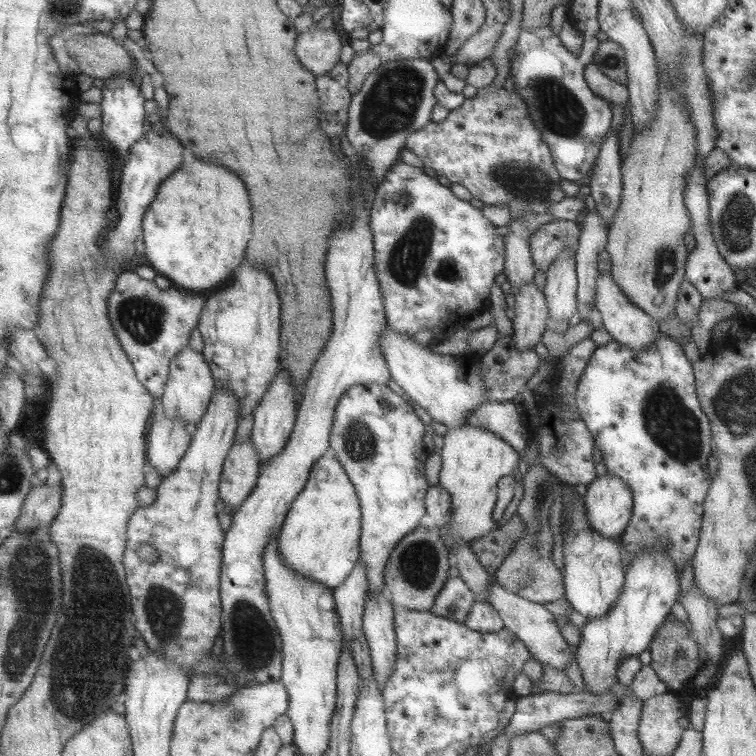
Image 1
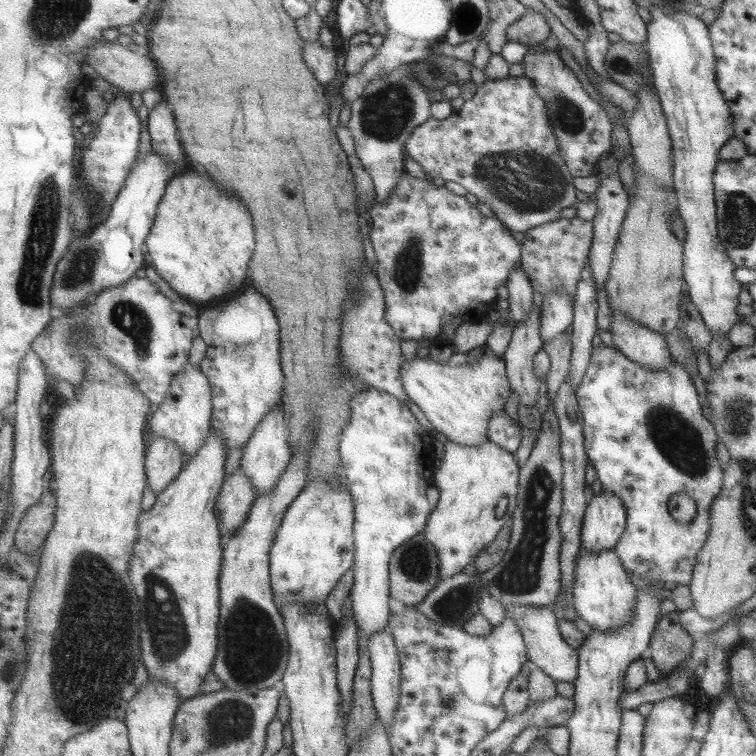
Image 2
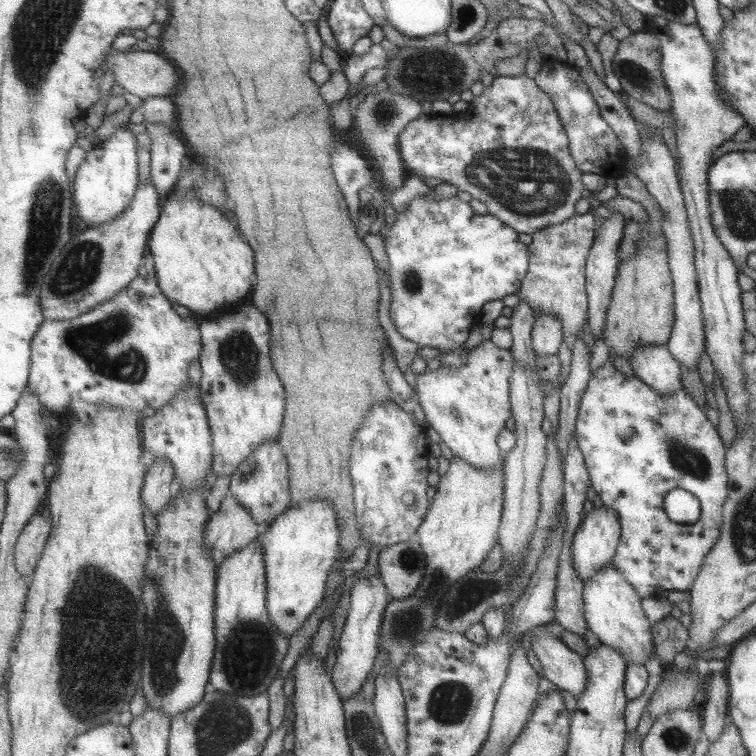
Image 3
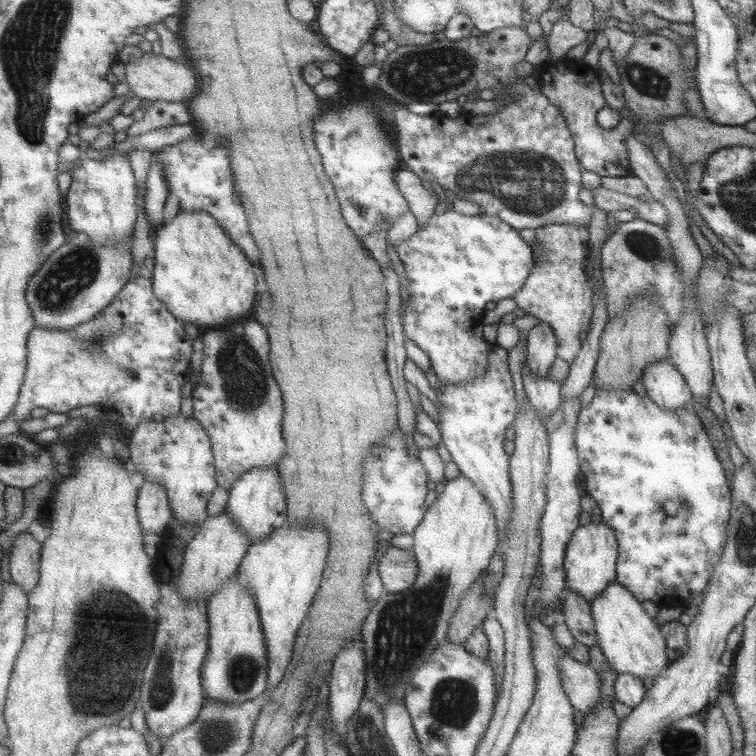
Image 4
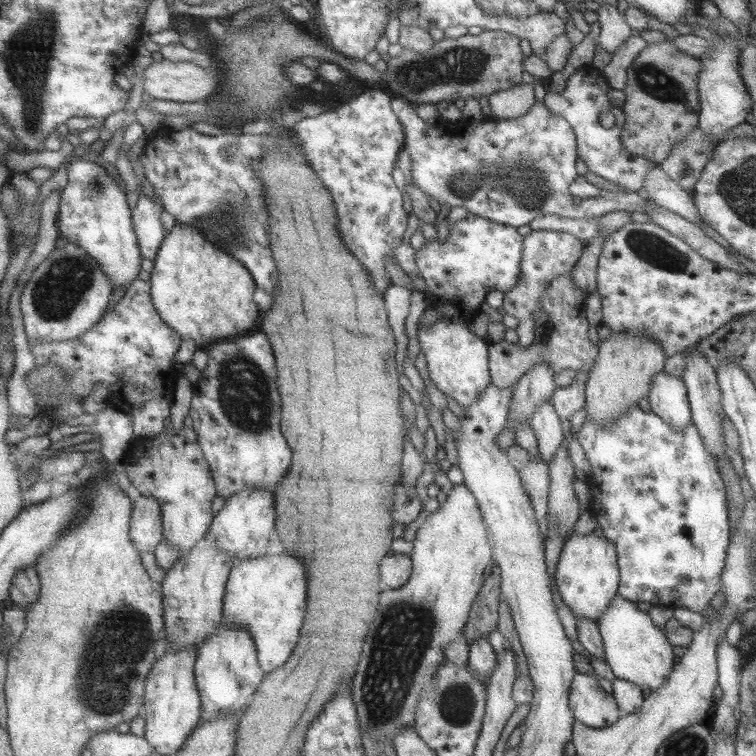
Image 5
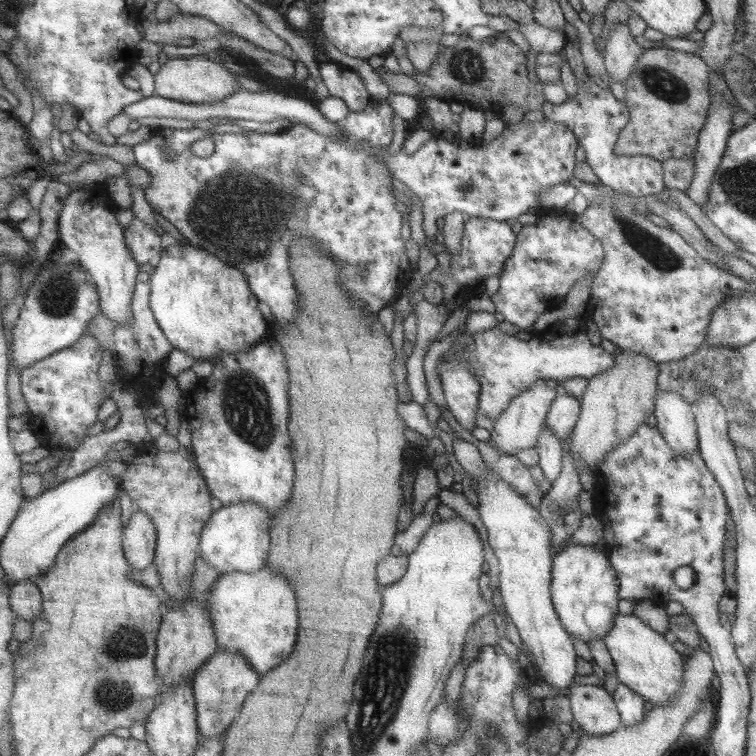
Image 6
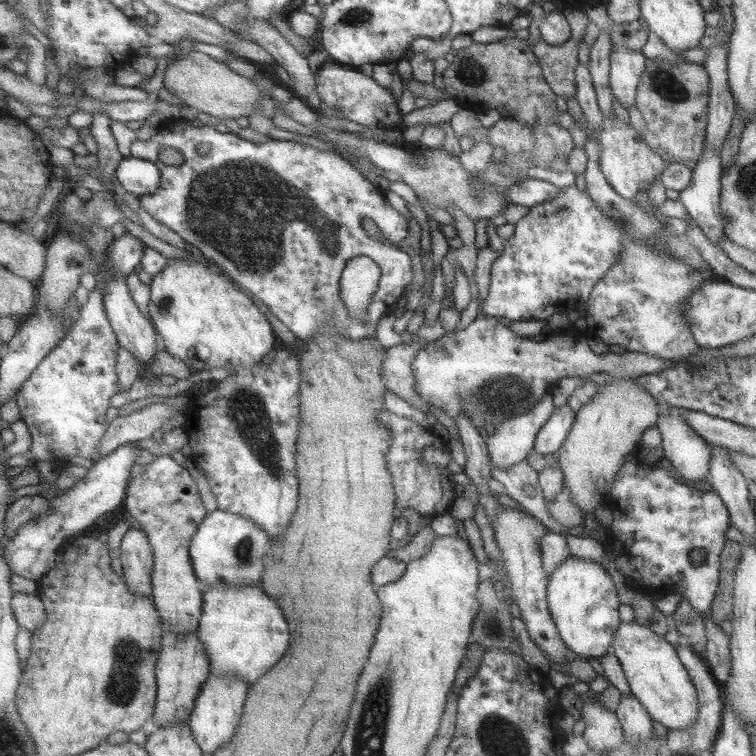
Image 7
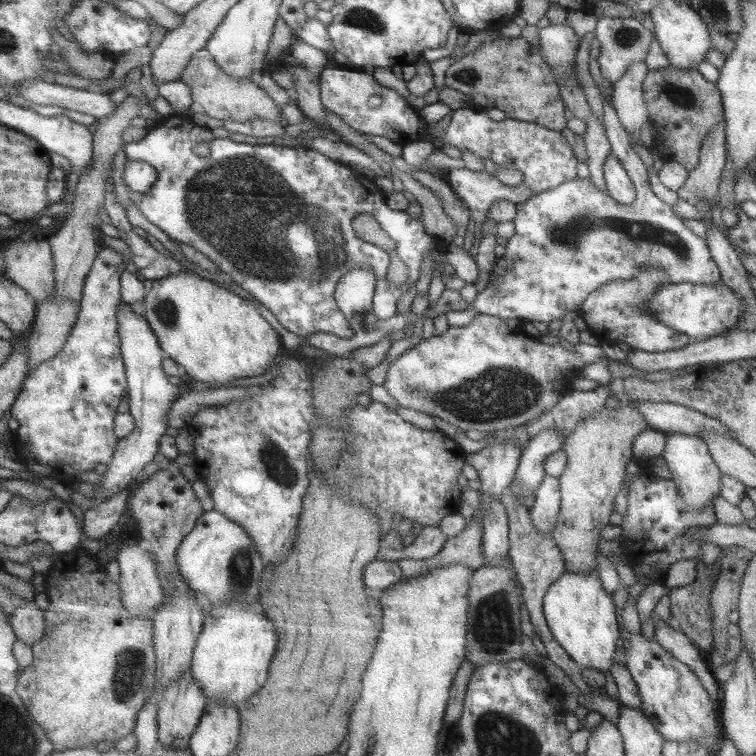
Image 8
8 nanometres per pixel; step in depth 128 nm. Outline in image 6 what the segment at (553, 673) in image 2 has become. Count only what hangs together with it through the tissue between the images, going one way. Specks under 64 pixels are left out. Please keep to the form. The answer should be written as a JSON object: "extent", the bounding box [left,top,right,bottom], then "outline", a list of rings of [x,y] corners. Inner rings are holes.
{"extent":[566,684,621,736],"outline":[[[575,684],[566,695],[573,720],[587,736],[605,736],[621,725],[613,699],[603,686]]]}

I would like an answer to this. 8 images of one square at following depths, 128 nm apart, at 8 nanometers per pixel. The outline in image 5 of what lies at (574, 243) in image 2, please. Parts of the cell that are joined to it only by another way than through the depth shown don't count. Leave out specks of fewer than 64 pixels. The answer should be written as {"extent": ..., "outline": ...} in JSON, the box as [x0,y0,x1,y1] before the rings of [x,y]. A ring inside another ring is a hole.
{"extent":[487,272,598,388],"outline":[[[570,272],[560,274],[557,278],[552,278],[548,282],[546,290],[543,291],[539,299],[539,310],[547,314],[547,321],[551,322],[549,334],[546,342],[541,342],[539,346],[517,346],[511,342],[499,340],[492,342],[487,339],[487,367],[489,368],[491,385],[497,388],[513,388],[521,379],[525,371],[529,371],[533,365],[539,361],[549,363],[549,369],[553,373],[563,369],[573,370],[576,374],[579,371],[588,373],[595,359],[597,358],[598,346],[592,344],[586,337],[588,322],[586,321],[586,298],[578,289],[578,286],[571,280]]]}

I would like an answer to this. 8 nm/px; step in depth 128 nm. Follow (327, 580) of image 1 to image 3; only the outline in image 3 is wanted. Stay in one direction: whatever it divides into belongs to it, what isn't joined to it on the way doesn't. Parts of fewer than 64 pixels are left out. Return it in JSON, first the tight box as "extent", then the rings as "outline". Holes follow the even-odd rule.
{"extent":[260,500,342,636],"outline":[[[314,500],[303,506],[292,506],[270,524],[262,534],[260,542],[266,562],[270,619],[285,636],[290,636],[307,622],[307,618],[317,610],[317,606],[323,604],[331,569],[342,561],[340,560],[342,548],[338,514],[328,500]]]}

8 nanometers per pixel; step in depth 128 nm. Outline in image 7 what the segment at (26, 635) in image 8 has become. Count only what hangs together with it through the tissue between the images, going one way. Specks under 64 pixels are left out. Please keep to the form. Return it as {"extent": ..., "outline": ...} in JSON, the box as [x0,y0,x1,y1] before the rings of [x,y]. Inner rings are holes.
{"extent":[14,593,48,634],"outline":[[[16,593],[14,601],[15,616],[18,618],[21,628],[26,628],[32,634],[43,628],[48,619],[46,606],[39,593]]]}

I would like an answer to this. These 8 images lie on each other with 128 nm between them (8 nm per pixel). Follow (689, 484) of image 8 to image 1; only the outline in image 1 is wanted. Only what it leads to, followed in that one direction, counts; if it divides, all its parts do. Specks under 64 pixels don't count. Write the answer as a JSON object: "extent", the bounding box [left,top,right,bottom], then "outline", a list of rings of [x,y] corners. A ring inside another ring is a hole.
{"extent":[594,271,659,351],"outline":[[[610,271],[605,275],[598,273],[594,306],[601,316],[602,327],[605,328],[605,332],[609,333],[612,341],[619,343],[625,349],[631,349],[631,351],[649,349],[655,343],[655,339],[659,337],[659,322],[637,309],[635,304],[629,302],[621,289],[611,280]]]}

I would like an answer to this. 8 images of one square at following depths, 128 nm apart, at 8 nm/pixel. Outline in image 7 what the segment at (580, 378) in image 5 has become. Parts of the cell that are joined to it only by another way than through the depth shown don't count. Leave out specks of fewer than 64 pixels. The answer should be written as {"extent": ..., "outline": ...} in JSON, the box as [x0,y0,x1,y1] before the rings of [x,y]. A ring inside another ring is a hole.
{"extent":[532,404,575,455],"outline":[[[566,404],[554,409],[551,416],[537,432],[532,450],[543,455],[557,454],[557,450],[569,433],[575,418],[574,414],[575,412],[568,408]]]}

